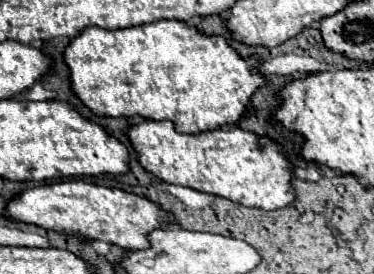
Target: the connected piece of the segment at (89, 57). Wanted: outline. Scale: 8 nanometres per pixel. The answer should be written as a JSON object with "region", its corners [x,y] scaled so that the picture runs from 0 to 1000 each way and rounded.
{"region":[[[417,77],[417,84],[396,84],[396,91],[369,91],[369,99],[337,99],[337,106],[310,106],[310,113],[289,113],[289,106],[267,106],[267,99],[230,99],[209,135],[198,135],[182,172],[171,179],[171,230],[187,252],[187,318],[193,339],[251,412],[251,420],[273,420],[273,427],[385,427],[385,434],[449,434],[465,449],[465,464],[481,485],[540,485],[540,478],[561,478],[561,471],[583,471],[594,456],[626,456],[663,391],[668,347],[679,339],[679,325],[690,325],[695,310],[706,310],[706,274],[695,259],[684,259],[690,245],[690,208],[663,208],[647,215],[642,201],[626,193],[626,179],[604,157],[599,135],[551,135],[540,128],[524,99],[497,91],[487,77]]]}

